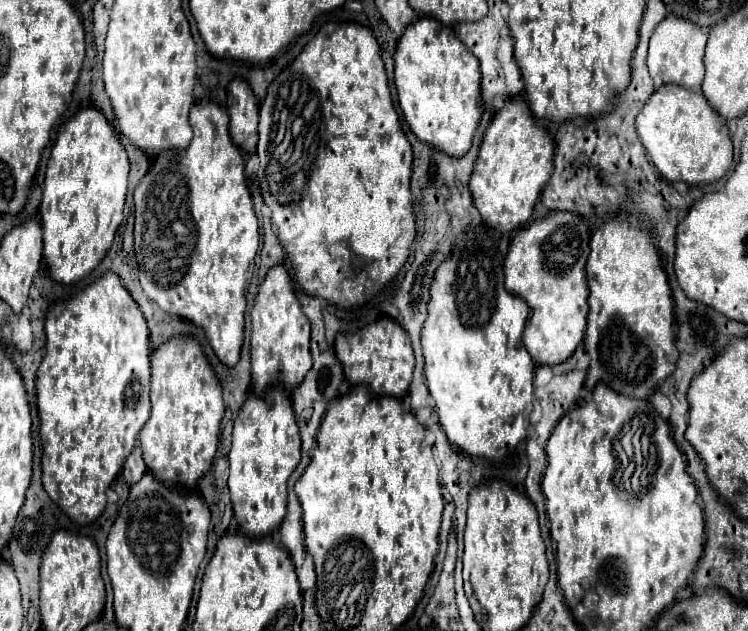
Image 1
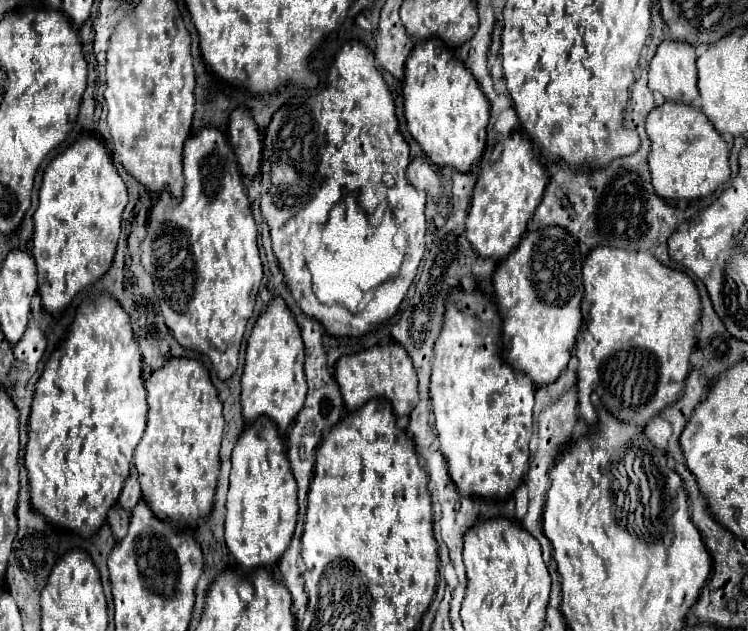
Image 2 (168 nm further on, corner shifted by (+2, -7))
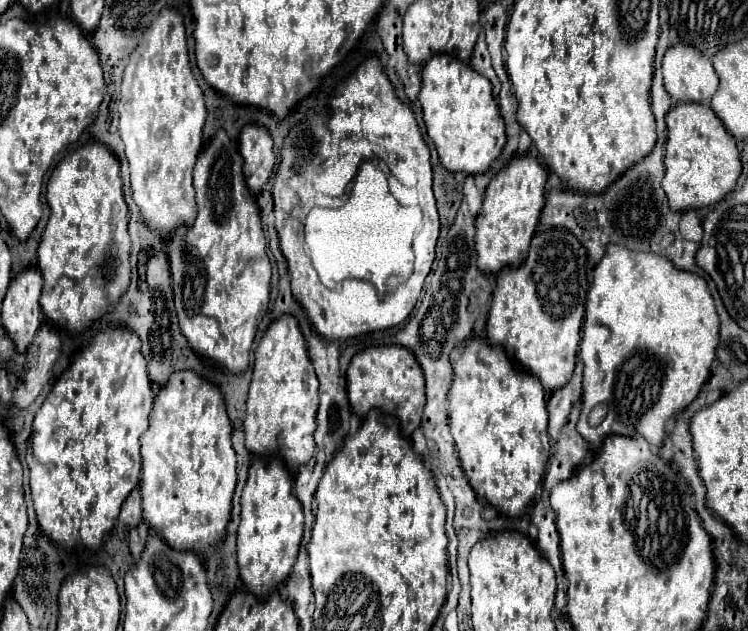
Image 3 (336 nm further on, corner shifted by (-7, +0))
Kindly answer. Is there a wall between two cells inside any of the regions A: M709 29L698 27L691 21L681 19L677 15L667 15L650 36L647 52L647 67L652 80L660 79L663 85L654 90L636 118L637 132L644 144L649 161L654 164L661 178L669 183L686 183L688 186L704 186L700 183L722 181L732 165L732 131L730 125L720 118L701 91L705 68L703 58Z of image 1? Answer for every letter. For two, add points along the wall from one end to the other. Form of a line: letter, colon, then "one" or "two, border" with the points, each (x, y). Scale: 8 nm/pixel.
A: two, border (663, 84), (675, 83), (686, 88), (699, 89)

